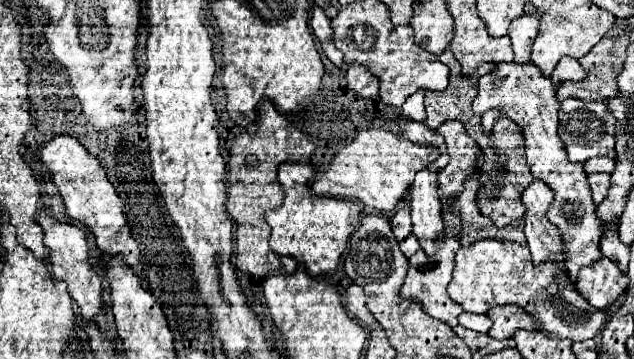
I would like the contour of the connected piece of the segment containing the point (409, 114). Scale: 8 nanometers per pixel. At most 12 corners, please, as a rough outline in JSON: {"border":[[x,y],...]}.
{"border":[[425,91],[411,95],[399,109],[411,121],[425,119]]}

